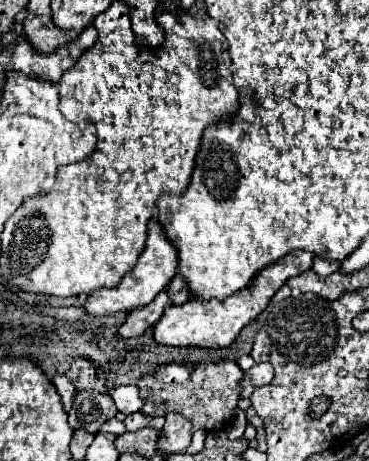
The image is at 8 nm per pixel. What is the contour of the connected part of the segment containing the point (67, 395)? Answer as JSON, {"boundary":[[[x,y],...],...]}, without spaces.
{"boundary":[[[56,375],[52,381],[54,381],[54,385],[56,385],[56,389],[58,389],[60,397],[62,397],[62,405],[64,405],[64,411],[68,413],[68,411],[70,411],[70,407],[72,407],[72,401],[74,401],[76,389],[74,389],[74,385],[72,385],[72,381],[70,381],[68,377]]]}

